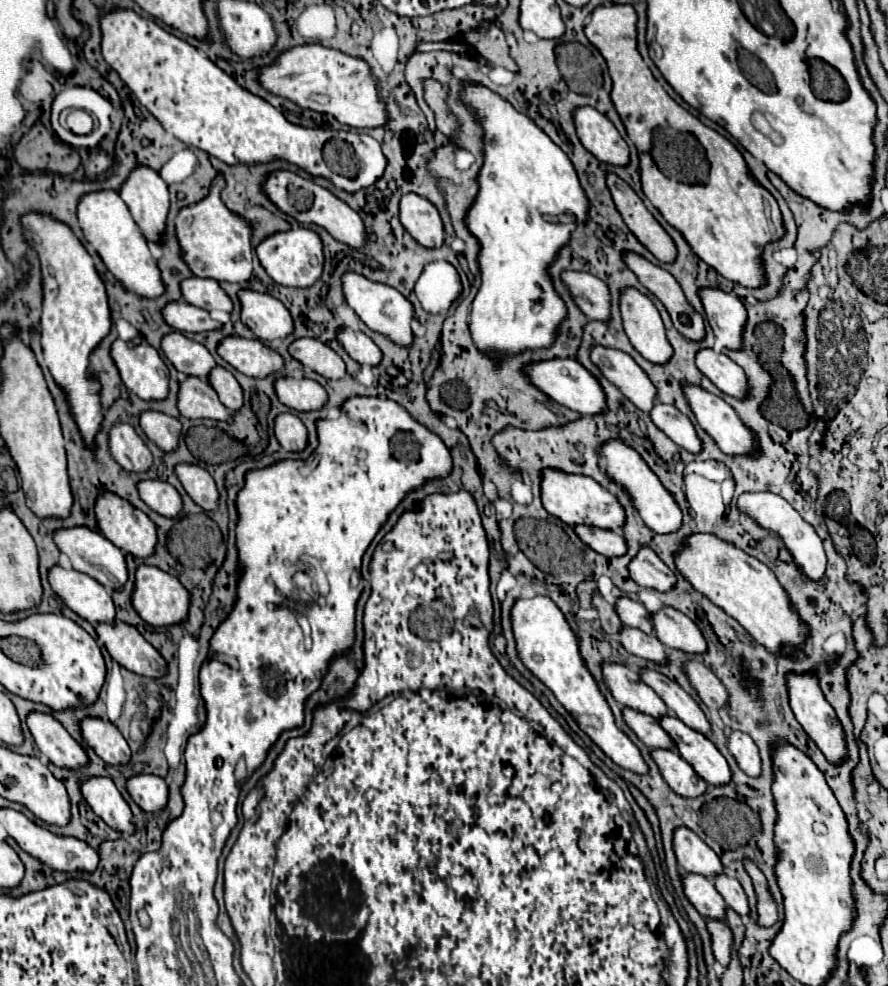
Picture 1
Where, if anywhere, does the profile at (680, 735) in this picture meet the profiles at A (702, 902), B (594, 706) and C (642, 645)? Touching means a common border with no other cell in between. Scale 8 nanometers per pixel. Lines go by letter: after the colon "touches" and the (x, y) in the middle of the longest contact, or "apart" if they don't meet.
A: apart
B: apart
C: apart

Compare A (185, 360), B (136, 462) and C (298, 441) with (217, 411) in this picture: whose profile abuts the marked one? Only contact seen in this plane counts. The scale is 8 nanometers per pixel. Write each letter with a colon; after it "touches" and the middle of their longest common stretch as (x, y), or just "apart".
A: touches (196, 376)
B: apart
C: apart

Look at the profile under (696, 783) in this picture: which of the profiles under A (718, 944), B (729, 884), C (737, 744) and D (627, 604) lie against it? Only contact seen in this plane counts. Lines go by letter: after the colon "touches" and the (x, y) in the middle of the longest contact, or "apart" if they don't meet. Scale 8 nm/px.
A: apart
B: apart
C: apart
D: apart

